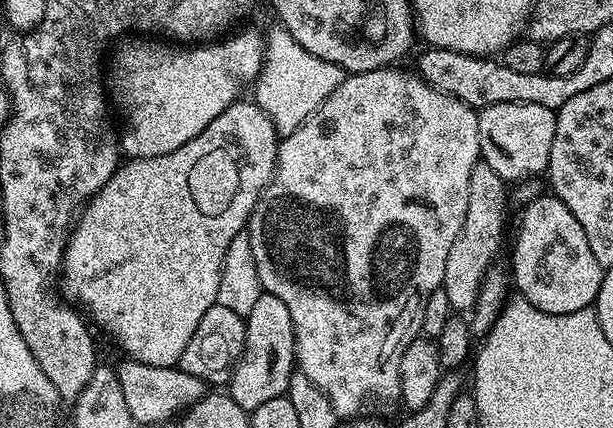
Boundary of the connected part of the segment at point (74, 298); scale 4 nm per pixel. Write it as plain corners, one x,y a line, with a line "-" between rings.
239,100
224,112
220,112
220,116
216,116
216,120
212,120
212,124
208,124
204,128
204,132
192,136
192,140
188,140
188,144
180,144
180,148
176,148
176,152
168,152
164,156
131,158
123,161
119,165
118,171
108,180
108,184
104,184
100,188
100,192
94,195
77,215
62,257
61,297
75,307
86,306
85,313
88,315
89,321
95,327
97,327
96,325
102,326
104,333
111,334
118,341
119,348
126,353
123,355
129,356
135,362
143,362
149,366
177,367
180,356
184,356
184,348
188,348
188,340
192,340
192,336
196,332
196,324
200,324
204,312
208,312
208,308
212,308
218,301
220,272
226,249
228,244
232,244
232,240
236,240
238,234
247,229
254,205
274,175
279,141
278,129
272,124
272,120
268,120
268,116
258,107
258,103
253,100

